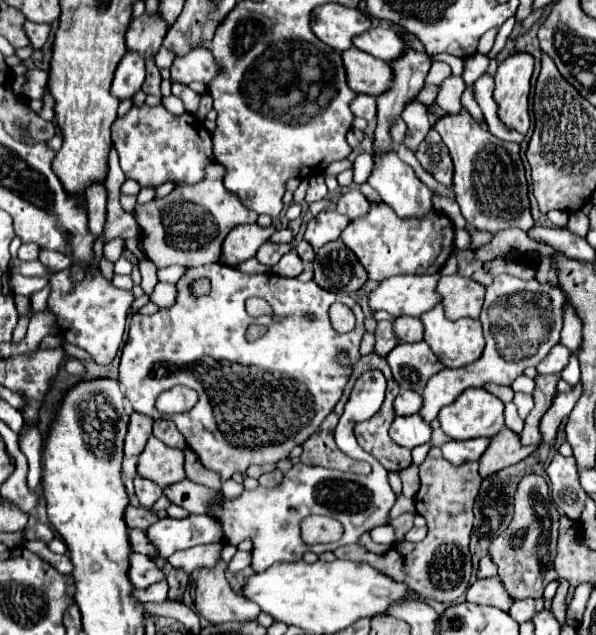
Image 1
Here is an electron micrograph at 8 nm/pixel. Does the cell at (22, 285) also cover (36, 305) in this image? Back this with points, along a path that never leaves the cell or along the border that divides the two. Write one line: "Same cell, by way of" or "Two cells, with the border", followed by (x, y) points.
Two cells, with the border (29, 298), (34, 293), (41, 291), (49, 283)

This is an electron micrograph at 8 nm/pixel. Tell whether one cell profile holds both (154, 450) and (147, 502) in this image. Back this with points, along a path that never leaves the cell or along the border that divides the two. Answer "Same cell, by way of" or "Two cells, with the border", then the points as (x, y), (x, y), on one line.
Two cells, with the border (137, 474), (145, 479), (149, 479), (149, 481), (153, 481), (153, 483), (156, 483), (164, 490)

